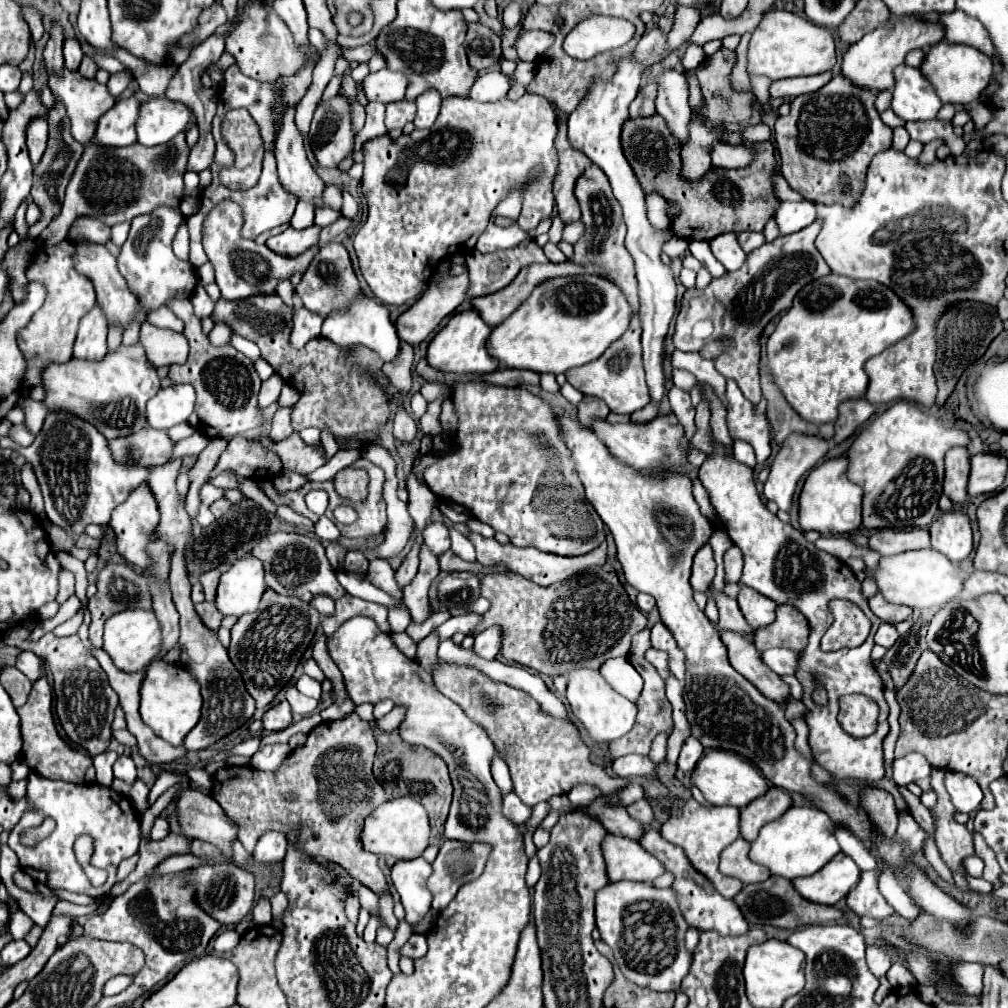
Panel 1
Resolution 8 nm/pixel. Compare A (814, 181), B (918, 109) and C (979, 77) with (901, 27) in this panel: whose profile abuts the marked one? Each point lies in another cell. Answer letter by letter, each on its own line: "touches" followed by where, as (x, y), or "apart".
A: touches (857, 84)
B: touches (894, 75)
C: touches (935, 43)

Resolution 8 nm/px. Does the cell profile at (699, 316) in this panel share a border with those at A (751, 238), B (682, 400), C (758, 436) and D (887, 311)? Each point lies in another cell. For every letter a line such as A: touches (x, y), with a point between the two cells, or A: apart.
A: touches (757, 248)
B: apart
C: touches (741, 391)
D: touches (802, 287)

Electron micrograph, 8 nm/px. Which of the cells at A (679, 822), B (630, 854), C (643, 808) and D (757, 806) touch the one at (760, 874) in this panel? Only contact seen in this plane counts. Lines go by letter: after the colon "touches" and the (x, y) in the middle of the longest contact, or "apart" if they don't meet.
A: touches (720, 863)
B: apart
C: apart
D: touches (746, 839)

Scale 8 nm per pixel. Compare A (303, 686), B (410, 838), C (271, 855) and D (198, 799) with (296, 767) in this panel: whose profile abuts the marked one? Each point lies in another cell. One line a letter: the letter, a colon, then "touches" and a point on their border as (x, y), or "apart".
A: apart
B: touches (363, 828)
C: touches (265, 832)
D: touches (227, 813)

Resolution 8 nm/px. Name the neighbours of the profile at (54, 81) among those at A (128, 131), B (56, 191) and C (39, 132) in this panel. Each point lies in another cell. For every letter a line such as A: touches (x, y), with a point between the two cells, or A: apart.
A: touches (100, 118)
B: touches (69, 121)
C: apart

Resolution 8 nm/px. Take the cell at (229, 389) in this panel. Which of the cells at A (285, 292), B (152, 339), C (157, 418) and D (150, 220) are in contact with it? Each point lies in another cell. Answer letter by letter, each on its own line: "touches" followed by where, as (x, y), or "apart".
A: apart
B: touches (188, 351)
C: touches (193, 389)
D: touches (176, 297)

